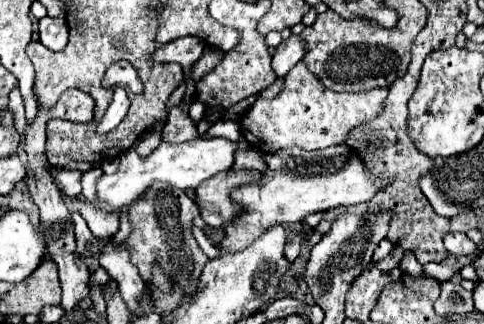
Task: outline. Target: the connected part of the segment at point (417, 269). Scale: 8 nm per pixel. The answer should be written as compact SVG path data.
M405 251L403 259L401 259L401 271L403 271L403 273L409 273L409 275L419 275L419 273L423 273L423 267L417 263L413 251Z

